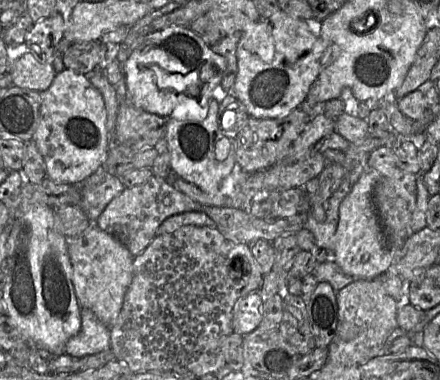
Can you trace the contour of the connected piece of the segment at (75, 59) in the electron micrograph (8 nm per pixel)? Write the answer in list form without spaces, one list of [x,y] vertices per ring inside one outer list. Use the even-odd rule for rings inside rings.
[[[98,41],[76,43],[68,48],[63,55],[65,69],[88,75],[98,69],[105,58],[105,44]]]

